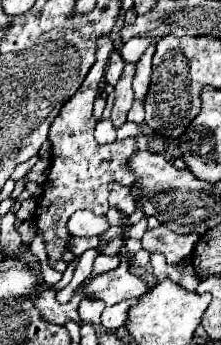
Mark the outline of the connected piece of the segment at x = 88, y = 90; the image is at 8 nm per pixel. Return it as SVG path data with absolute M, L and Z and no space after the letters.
M108 36L98 40L94 66L90 68L78 92L68 100L66 106L62 106L62 112L54 118L50 126L48 138L52 142L52 164L50 164L50 172L46 180L46 190L42 198L38 200L40 204L36 206L36 234L44 238L48 264L58 262L64 256L64 252L70 250L72 234L68 232L66 222L76 210L90 208L94 214L106 214L110 208L108 186L112 182L120 186L130 186L134 182L134 172L130 172L126 164L130 162L130 156L138 152L136 138L114 140L110 146L102 146L94 140L96 118L92 116L92 104L98 94L98 84L104 78L110 52L112 52L112 40Z

